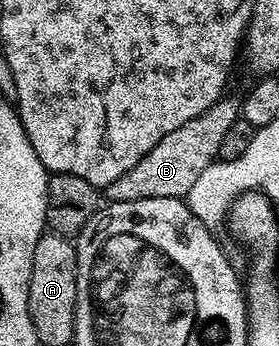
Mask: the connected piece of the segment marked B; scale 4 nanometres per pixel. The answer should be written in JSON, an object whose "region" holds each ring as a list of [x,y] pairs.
{"region":[[[238,97],[218,98],[212,106],[205,108],[205,112],[201,112],[201,116],[189,120],[189,124],[181,124],[181,128],[176,128],[174,132],[169,132],[169,136],[149,148],[149,152],[145,152],[145,156],[141,156],[141,160],[137,160],[137,164],[129,168],[129,172],[117,176],[113,184],[105,187],[106,201],[113,203],[154,198],[186,199],[189,188],[193,188],[201,172],[205,172],[205,168],[217,161],[221,140],[225,140],[229,128],[233,128],[233,124],[240,121],[240,118],[241,102]]]}

